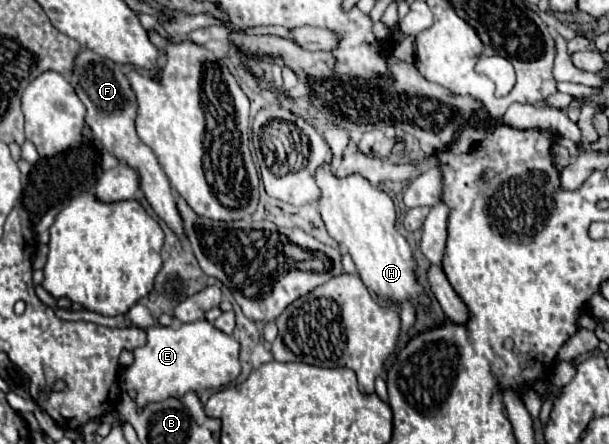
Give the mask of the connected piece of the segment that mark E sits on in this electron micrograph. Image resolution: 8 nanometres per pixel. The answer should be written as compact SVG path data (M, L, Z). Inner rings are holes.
M206 319L180 323L178 327L156 325L148 329L146 345L134 351L134 363L123 375L123 388L138 393L136 403L140 409L148 401L166 399L170 395L182 397L188 391L218 389L240 375L238 351L240 343Z

